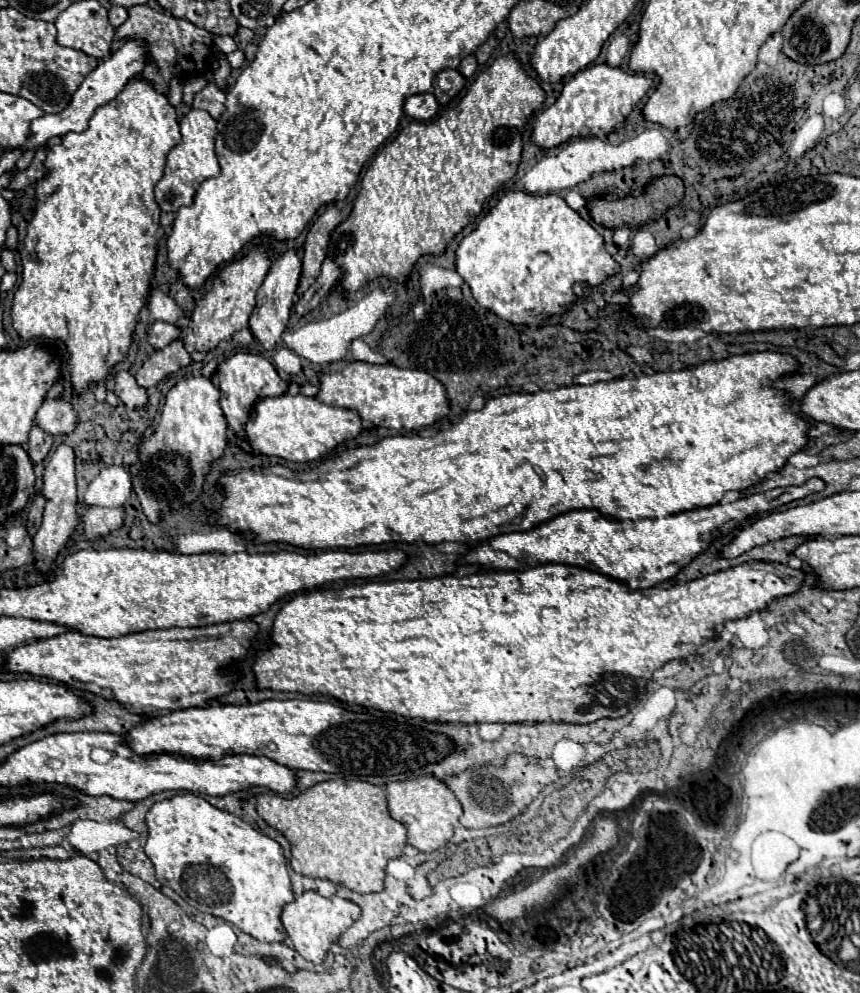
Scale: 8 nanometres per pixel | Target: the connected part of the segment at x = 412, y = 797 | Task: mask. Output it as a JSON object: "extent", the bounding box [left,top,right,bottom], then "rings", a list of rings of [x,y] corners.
{"extent":[385,776,463,854],"rings":[[[419,776],[405,782],[389,782],[385,786],[385,792],[389,814],[407,828],[407,840],[413,848],[431,854],[451,840],[453,824],[459,822],[463,810],[455,794],[445,784],[431,776]]]}

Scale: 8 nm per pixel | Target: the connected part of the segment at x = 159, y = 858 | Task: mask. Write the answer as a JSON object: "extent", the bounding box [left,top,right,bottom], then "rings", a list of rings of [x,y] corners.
{"extent":[145,794,293,942],"rings":[[[177,794],[173,798],[153,804],[147,812],[149,838],[145,854],[155,866],[157,880],[171,886],[187,904],[205,914],[219,916],[235,924],[241,932],[257,938],[259,942],[285,942],[287,932],[281,924],[281,910],[293,900],[293,890],[287,874],[283,848],[269,836],[257,832],[241,818],[211,806],[207,800],[195,794]]]}

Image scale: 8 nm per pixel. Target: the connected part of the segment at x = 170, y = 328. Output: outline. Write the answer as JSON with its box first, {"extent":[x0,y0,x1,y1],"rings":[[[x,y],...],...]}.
{"extent":[147,322,183,348],"rings":[[[153,322],[147,334],[147,340],[153,348],[165,348],[173,340],[183,338],[181,330],[175,324],[163,324],[163,322]]]}

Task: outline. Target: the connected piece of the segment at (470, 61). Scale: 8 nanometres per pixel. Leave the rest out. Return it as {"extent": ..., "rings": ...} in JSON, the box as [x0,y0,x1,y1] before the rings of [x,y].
{"extent":[457,56,477,78],"rings":[[[465,56],[465,58],[461,60],[461,64],[459,64],[457,70],[459,70],[465,78],[475,76],[475,72],[477,72],[477,60],[475,60],[475,56]]]}

